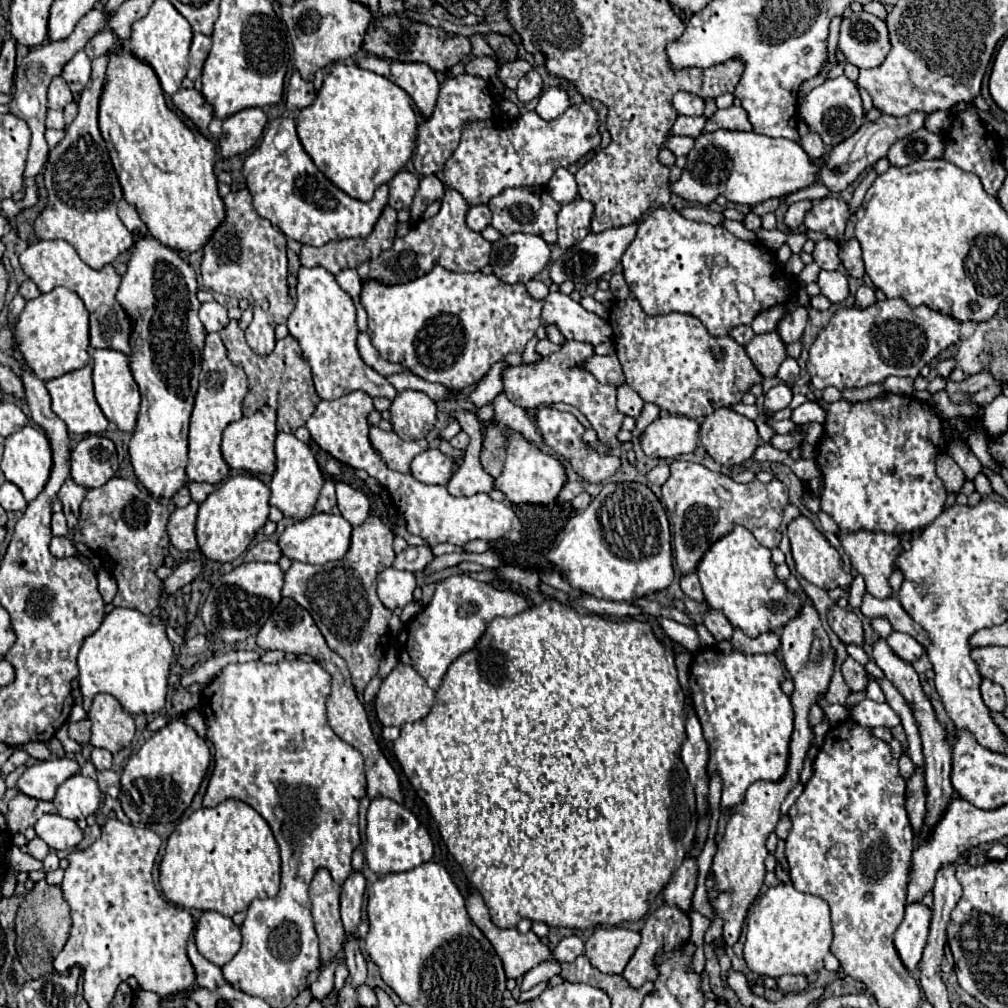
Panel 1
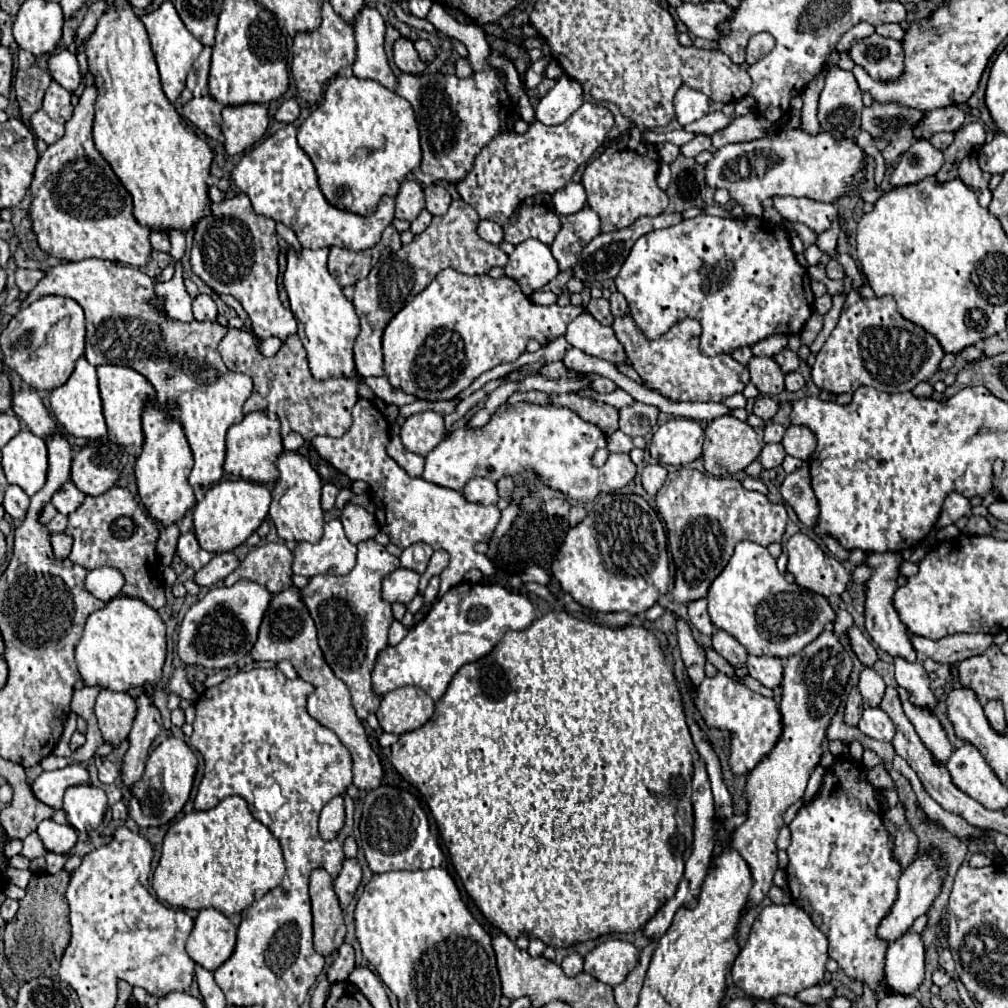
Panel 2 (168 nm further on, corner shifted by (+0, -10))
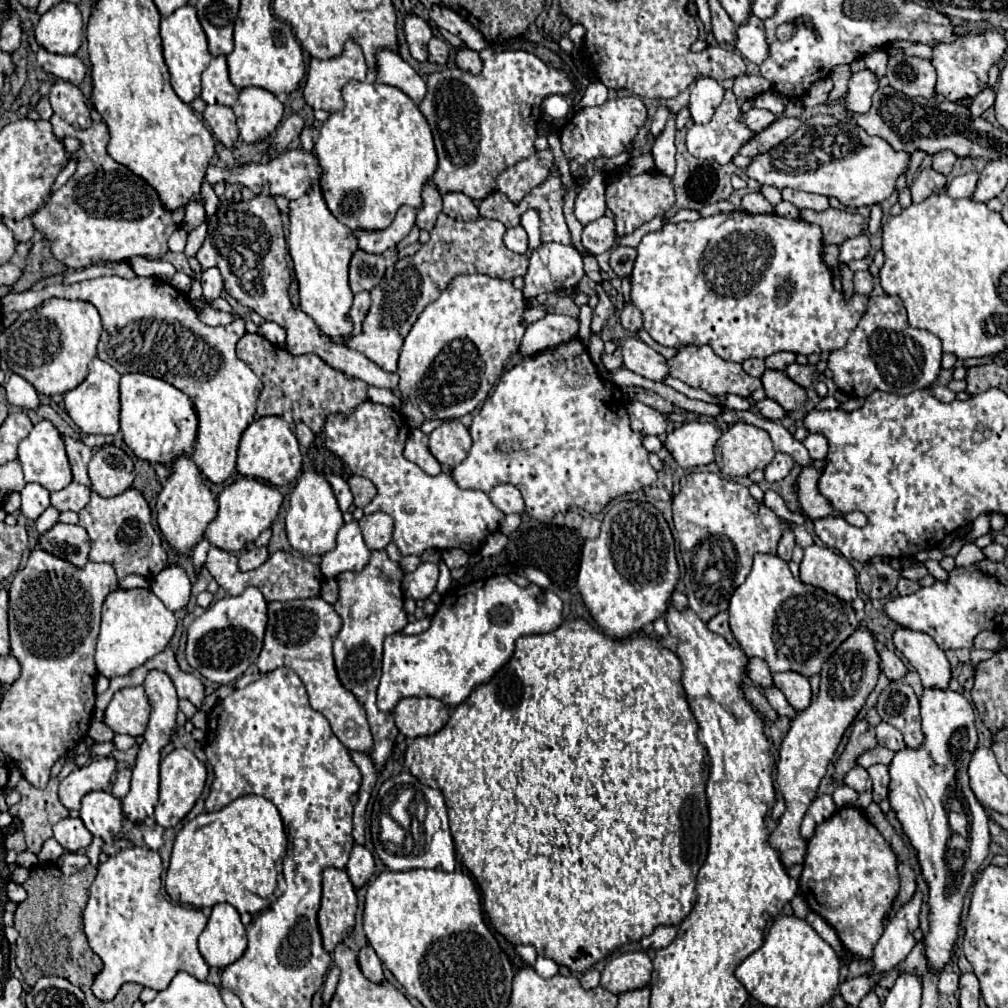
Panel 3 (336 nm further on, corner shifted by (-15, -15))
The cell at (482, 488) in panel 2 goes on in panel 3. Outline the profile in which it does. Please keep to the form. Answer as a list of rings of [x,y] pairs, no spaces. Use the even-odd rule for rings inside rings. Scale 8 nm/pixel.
[[[497,484],[491,492],[489,492],[489,498],[491,502],[505,514],[511,514],[511,512],[517,512],[521,514],[525,504],[523,504],[523,498],[521,498],[521,492],[513,486],[513,484]]]

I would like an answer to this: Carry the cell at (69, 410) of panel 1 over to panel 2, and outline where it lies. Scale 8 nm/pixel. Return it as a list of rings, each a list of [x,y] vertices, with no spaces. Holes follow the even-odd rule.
[[[80,357],[76,361],[74,371],[64,385],[50,391],[50,409],[52,409],[58,425],[74,437],[96,439],[96,437],[106,435],[106,423],[104,423],[104,415],[102,415],[102,399],[100,399],[100,391],[98,391],[96,367],[90,365],[86,361],[86,357]]]

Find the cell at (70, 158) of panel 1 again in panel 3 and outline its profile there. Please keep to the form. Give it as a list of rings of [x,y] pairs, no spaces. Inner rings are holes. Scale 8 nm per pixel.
[[[57,114],[50,122],[58,138],[74,137],[81,142],[81,148],[69,154],[77,162],[75,174],[31,216],[35,228],[49,240],[53,256],[75,270],[101,262],[125,262],[133,256],[163,260],[167,238],[181,226],[185,210],[167,212],[145,180],[107,154],[109,130],[105,122],[93,122],[85,130],[75,130]]]

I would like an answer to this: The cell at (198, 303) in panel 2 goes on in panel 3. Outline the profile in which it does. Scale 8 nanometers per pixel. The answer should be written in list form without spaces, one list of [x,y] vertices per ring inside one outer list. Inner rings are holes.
[[[217,268],[205,270],[203,276],[201,276],[201,284],[203,284],[203,302],[211,304],[213,300],[217,300],[221,296],[223,278],[221,278],[221,274],[219,274]]]

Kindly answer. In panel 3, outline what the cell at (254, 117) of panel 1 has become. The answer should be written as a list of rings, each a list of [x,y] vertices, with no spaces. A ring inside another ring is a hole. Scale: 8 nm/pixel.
[[[251,86],[239,92],[233,112],[237,116],[237,126],[243,142],[253,144],[275,132],[283,118],[283,104],[275,94]]]

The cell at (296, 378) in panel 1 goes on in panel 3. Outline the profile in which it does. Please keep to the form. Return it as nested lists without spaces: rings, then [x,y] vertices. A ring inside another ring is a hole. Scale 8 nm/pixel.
[[[245,334],[237,342],[237,356],[261,378],[263,390],[257,402],[257,414],[259,416],[281,416],[285,418],[291,428],[295,430],[297,422],[307,424],[315,434],[323,430],[323,424],[327,422],[329,414],[343,412],[345,416],[351,416],[351,412],[369,400],[367,396],[367,384],[363,380],[351,380],[345,374],[333,370],[327,366],[319,356],[315,354],[303,354],[293,356],[287,350],[267,342],[259,334]]]

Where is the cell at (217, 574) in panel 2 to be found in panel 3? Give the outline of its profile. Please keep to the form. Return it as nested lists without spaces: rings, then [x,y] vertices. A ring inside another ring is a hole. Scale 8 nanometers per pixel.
[[[253,548],[253,550],[247,550],[247,552],[243,552],[243,554],[239,556],[239,570],[241,570],[241,572],[255,570],[255,568],[259,568],[267,558],[269,558],[267,548]]]

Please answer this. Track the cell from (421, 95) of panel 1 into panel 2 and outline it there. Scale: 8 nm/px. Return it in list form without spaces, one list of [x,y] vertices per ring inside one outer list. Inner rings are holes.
[[[400,37],[394,41],[394,63],[404,73],[412,73],[412,75],[420,75],[422,69],[426,67],[414,49],[414,43],[408,37]]]

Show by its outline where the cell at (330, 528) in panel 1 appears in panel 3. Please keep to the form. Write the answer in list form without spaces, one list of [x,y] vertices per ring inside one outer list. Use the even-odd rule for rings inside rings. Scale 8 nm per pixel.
[[[347,522],[337,534],[335,550],[321,556],[321,572],[325,578],[335,578],[341,572],[361,572],[367,566],[371,552],[363,542],[357,522]]]

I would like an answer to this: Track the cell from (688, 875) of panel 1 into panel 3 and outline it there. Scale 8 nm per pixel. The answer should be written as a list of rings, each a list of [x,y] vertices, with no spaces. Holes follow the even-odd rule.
[[[659,926],[659,928],[655,928],[655,932],[649,938],[641,940],[641,946],[643,946],[643,950],[665,948],[667,944],[671,944],[671,940],[675,940],[677,932],[679,932],[679,926]]]

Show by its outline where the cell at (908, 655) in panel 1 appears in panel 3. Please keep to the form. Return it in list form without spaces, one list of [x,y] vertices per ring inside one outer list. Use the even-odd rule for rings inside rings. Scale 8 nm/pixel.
[[[925,688],[919,704],[925,742],[919,750],[903,748],[895,752],[895,758],[889,766],[889,802],[891,808],[897,812],[903,832],[915,846],[923,876],[929,882],[931,932],[923,938],[923,942],[931,968],[941,970],[953,956],[951,948],[957,940],[963,898],[973,884],[973,872],[979,870],[981,862],[987,856],[991,840],[987,830],[989,818],[983,812],[983,806],[977,802],[975,794],[971,792],[967,776],[971,754],[977,748],[977,730],[973,724],[975,714],[969,700],[965,700],[957,692]],[[953,800],[961,800],[963,804],[963,814],[967,816],[965,836],[959,836],[949,826],[949,812]]]

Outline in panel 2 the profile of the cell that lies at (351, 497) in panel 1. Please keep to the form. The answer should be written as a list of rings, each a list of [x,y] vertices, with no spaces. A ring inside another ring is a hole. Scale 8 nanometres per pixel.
[[[346,505],[342,509],[342,515],[340,515],[340,521],[344,525],[344,531],[350,539],[350,543],[360,543],[360,541],[366,541],[366,539],[372,539],[378,531],[380,531],[380,525],[376,521],[376,517],[372,513],[368,513],[364,507],[360,505]]]

